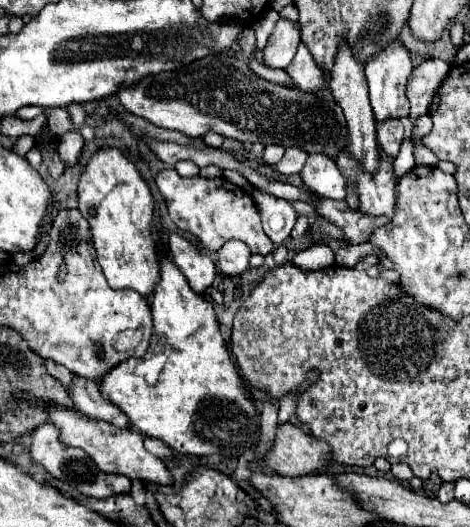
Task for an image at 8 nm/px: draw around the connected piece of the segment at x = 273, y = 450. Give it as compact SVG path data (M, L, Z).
M285 422L277 424L275 440L261 460L283 476L303 476L325 468L331 456L325 442Z

